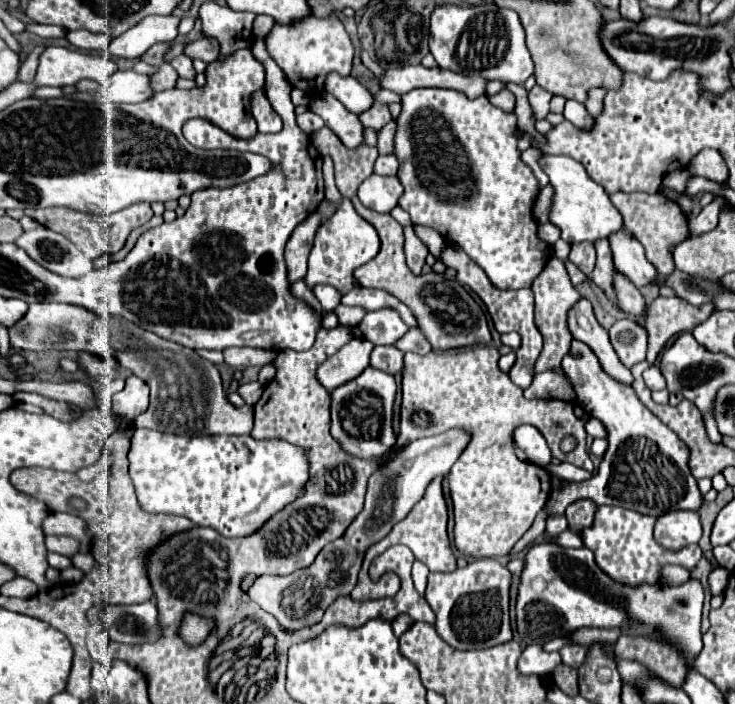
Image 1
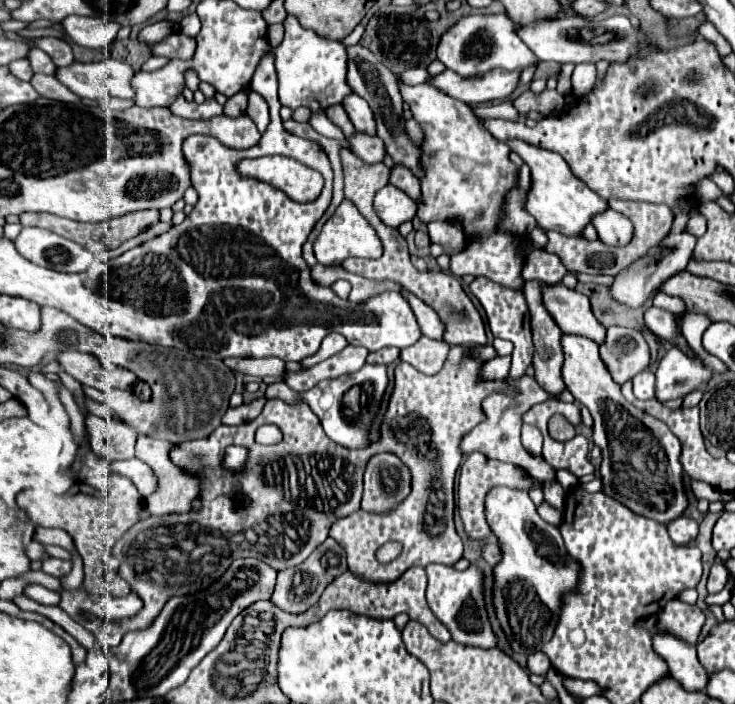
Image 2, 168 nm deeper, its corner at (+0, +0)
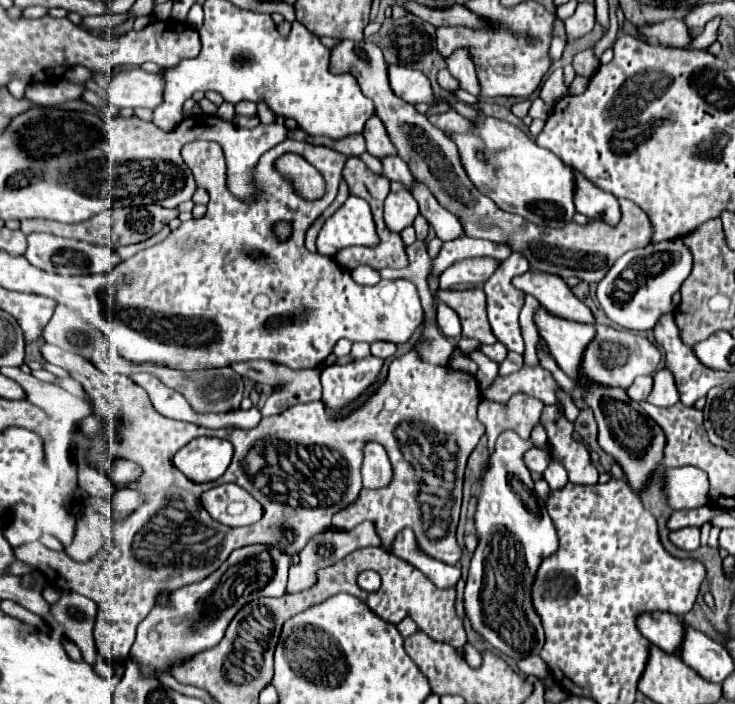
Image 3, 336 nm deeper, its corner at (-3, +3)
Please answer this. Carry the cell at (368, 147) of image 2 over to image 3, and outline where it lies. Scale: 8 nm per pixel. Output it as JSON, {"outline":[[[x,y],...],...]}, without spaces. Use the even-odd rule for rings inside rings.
{"outline":[[[384,157],[382,165],[384,165],[384,175],[390,181],[400,181],[408,191],[412,191],[416,181],[414,181],[414,175],[412,175],[410,167],[404,163],[404,159],[400,159],[400,157]]]}

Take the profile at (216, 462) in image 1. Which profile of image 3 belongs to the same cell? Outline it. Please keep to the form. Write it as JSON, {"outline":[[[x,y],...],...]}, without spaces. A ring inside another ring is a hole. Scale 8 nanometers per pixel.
{"outline":[[[116,459],[112,465],[112,483],[122,485],[128,481],[134,481],[140,475],[140,467],[132,461],[124,461],[124,459]]]}

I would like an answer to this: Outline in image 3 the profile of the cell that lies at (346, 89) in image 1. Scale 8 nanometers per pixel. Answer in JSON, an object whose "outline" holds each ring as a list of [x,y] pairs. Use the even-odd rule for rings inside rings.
{"outline":[[[374,115],[374,119],[370,119],[364,127],[364,139],[366,139],[366,145],[368,145],[368,153],[376,159],[384,159],[388,155],[398,155],[396,147],[392,145],[388,133],[386,133],[386,127],[382,125],[382,121]]]}

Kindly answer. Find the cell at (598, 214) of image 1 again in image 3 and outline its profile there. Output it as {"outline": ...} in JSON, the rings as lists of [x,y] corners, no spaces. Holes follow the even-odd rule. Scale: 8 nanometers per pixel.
{"outline":[[[476,115],[474,127],[466,133],[452,133],[460,163],[474,187],[490,197],[500,209],[522,215],[540,227],[564,227],[574,215],[574,173],[560,157],[538,147],[518,127],[490,115]],[[482,153],[482,157],[478,157]]]}

